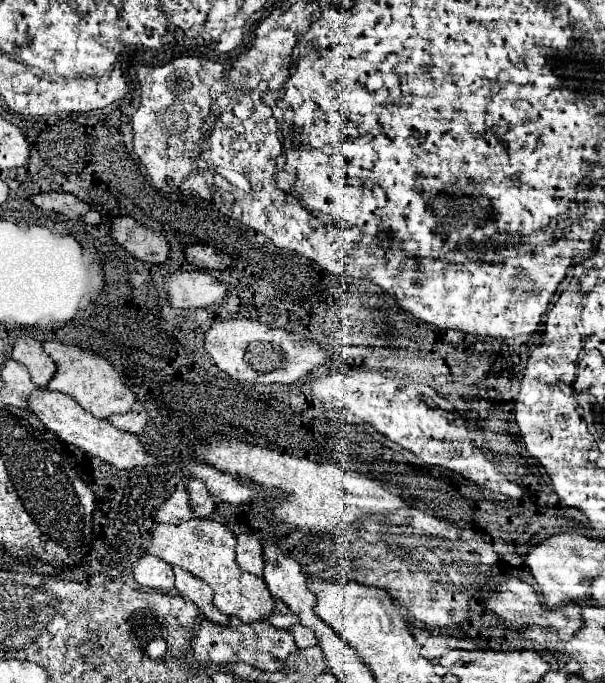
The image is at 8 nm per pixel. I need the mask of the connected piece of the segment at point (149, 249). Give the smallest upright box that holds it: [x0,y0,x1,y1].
[112,217,170,263]

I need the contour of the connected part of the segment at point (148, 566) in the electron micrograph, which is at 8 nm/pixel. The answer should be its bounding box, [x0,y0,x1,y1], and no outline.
[134,555,174,591]

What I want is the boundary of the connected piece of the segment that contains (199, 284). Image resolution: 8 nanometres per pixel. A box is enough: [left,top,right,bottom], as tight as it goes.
[166,271,230,309]

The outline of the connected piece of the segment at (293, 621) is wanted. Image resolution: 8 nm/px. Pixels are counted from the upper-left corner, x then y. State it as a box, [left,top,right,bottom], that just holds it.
[268,599,300,629]

